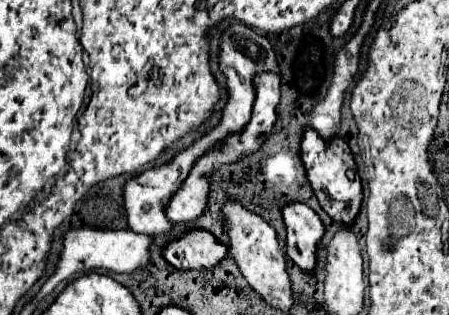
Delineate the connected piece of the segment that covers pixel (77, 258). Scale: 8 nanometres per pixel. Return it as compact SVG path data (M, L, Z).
M90 227L70 229L62 237L62 249L60 249L60 257L56 261L56 269L40 287L38 297L46 297L60 281L70 279L76 273L86 273L92 269L132 273L150 261L148 247L150 247L150 239L140 233L134 233L130 229L90 229Z

